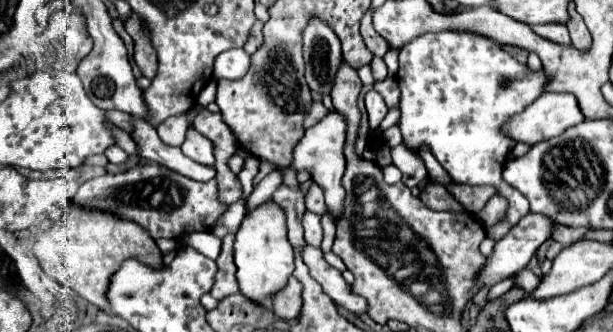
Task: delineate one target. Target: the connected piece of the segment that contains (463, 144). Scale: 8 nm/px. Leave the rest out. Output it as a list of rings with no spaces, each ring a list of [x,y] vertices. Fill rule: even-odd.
[[[427,32],[405,44],[399,52],[399,72],[397,82],[401,90],[401,134],[403,144],[415,152],[419,152],[421,146],[427,146],[431,154],[439,160],[439,164],[447,170],[447,174],[468,185],[490,185],[497,189],[501,196],[507,198],[509,204],[508,213],[501,220],[514,226],[529,214],[529,202],[517,188],[511,184],[505,184],[501,172],[503,164],[515,146],[513,140],[503,136],[501,124],[521,112],[525,106],[529,106],[533,100],[537,100],[543,92],[543,86],[547,82],[543,72],[529,72],[525,64],[519,64],[515,58],[511,58],[497,40],[489,40],[475,32]]]

